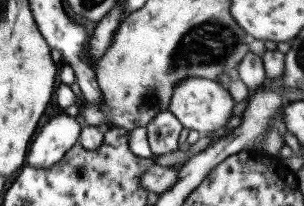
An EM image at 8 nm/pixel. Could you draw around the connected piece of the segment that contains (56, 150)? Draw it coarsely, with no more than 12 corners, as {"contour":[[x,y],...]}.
{"contour":[[53,117],[34,135],[29,167],[52,168],[77,144],[78,117]]}

